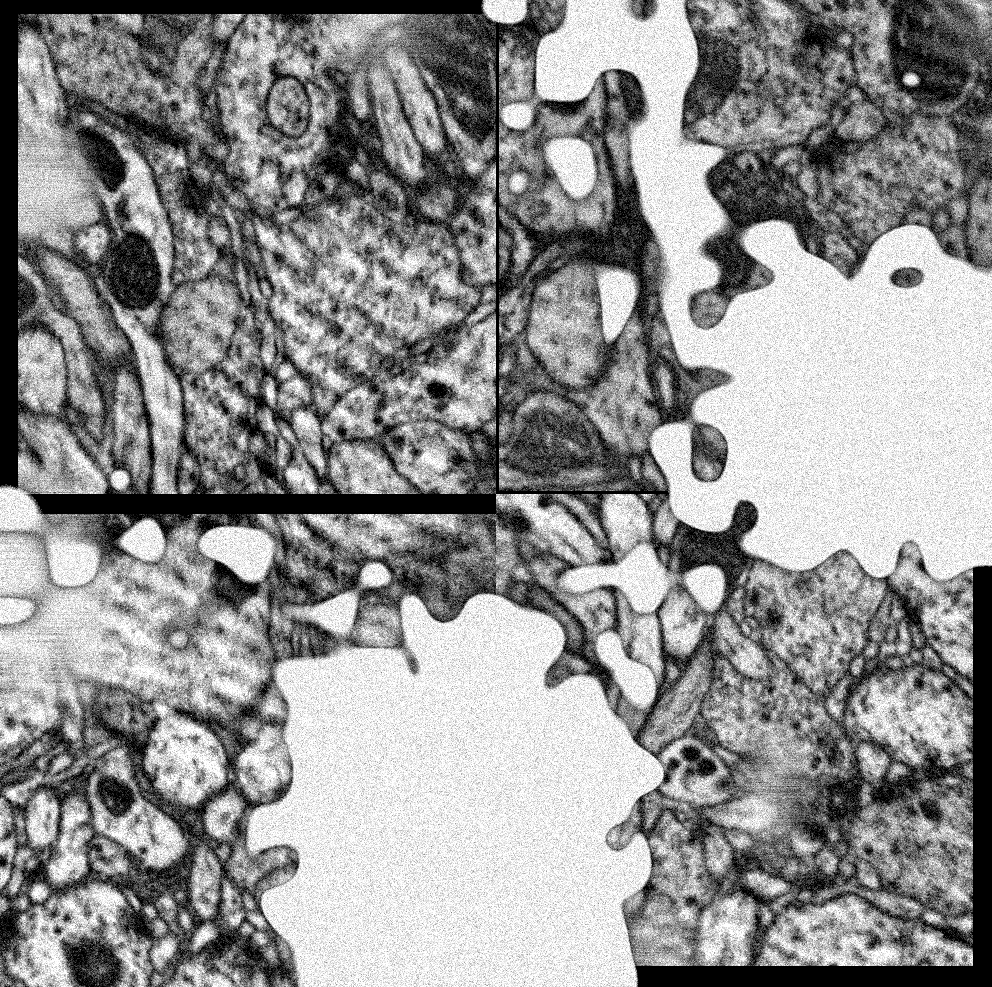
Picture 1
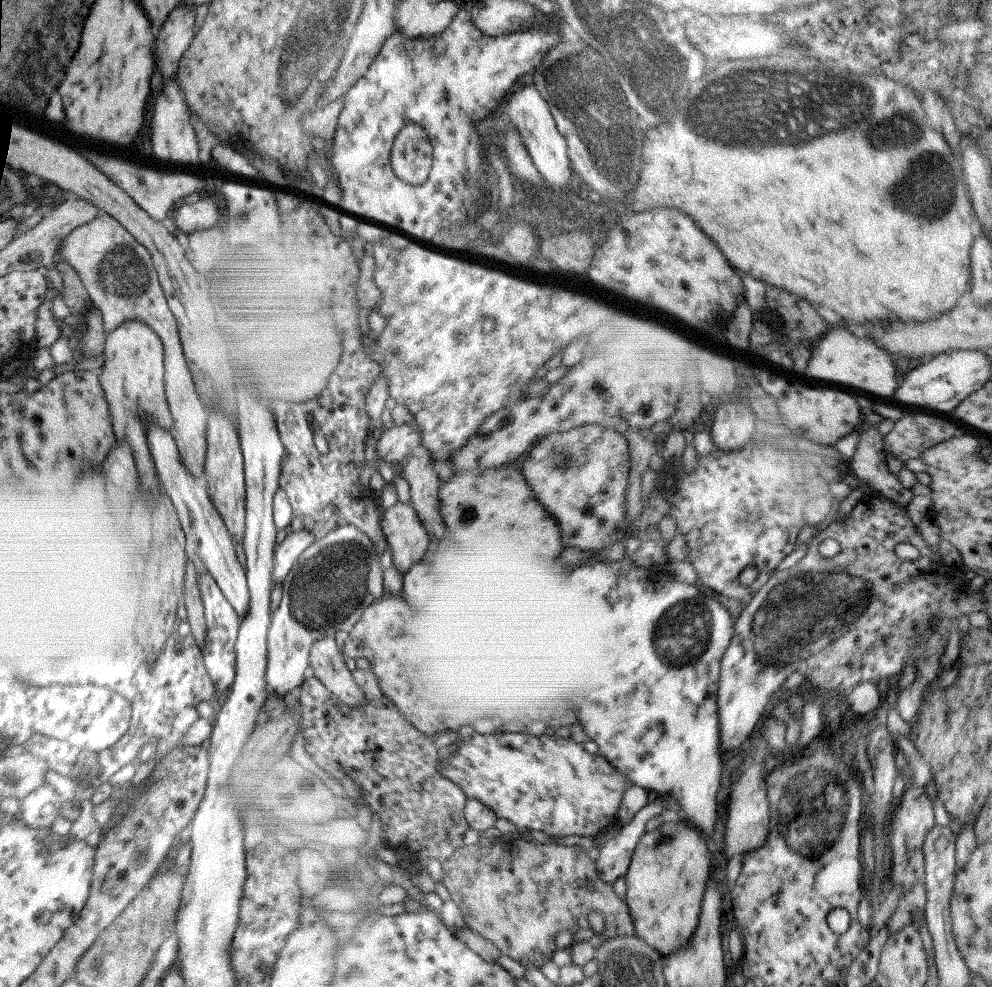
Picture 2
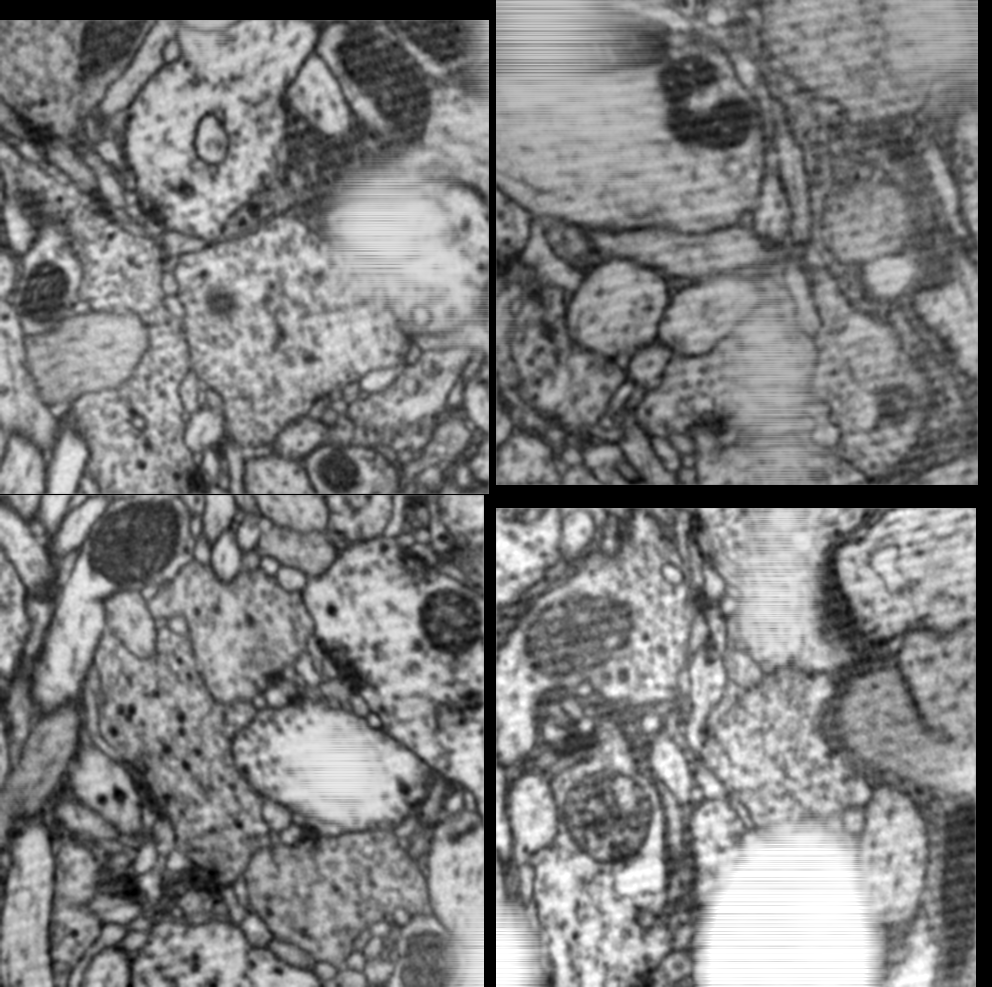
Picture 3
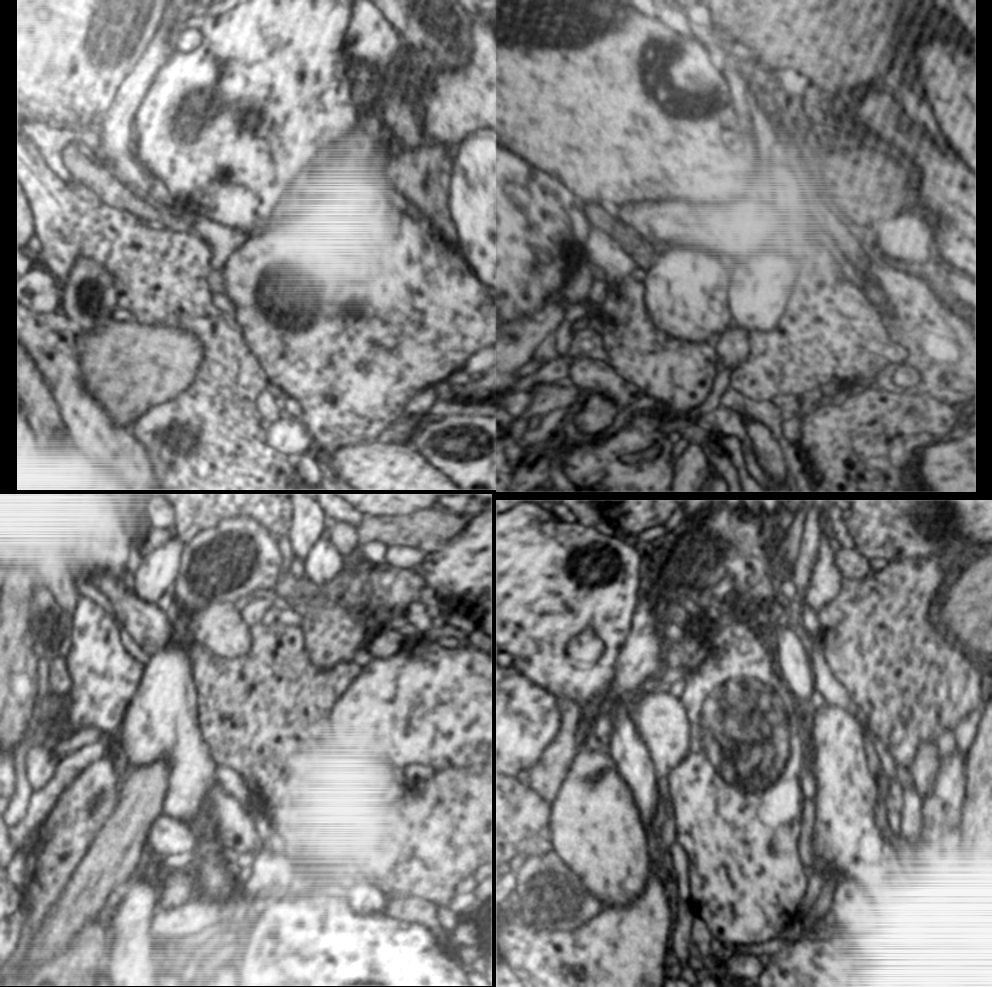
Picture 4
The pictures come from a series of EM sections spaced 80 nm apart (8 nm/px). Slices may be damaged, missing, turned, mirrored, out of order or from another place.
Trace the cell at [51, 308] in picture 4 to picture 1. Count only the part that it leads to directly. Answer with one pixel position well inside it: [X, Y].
[91, 243]

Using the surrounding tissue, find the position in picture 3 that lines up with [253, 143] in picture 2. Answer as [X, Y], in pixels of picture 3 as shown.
[49, 135]

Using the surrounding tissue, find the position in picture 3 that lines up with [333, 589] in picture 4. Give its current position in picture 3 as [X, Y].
[231, 606]

